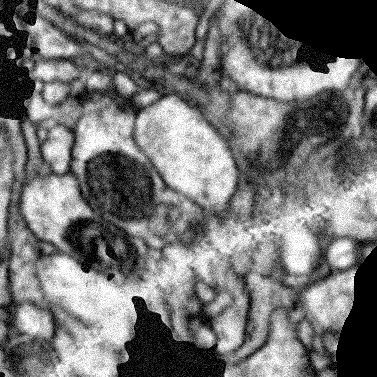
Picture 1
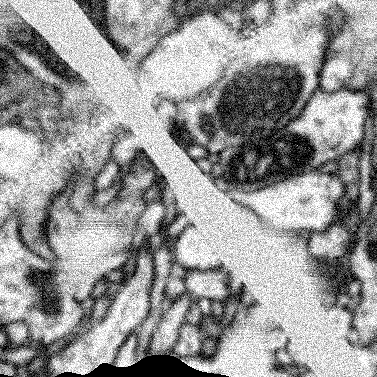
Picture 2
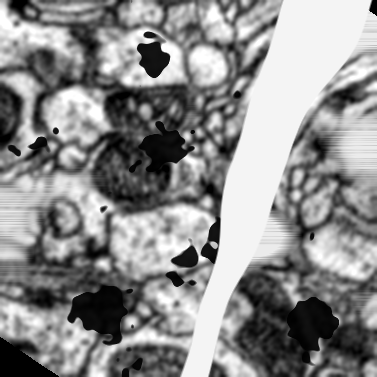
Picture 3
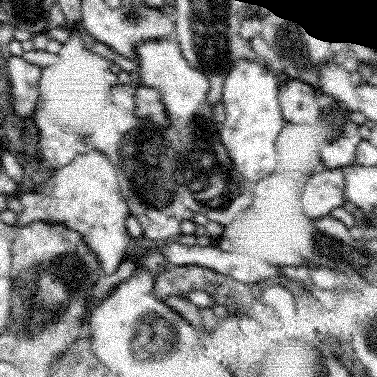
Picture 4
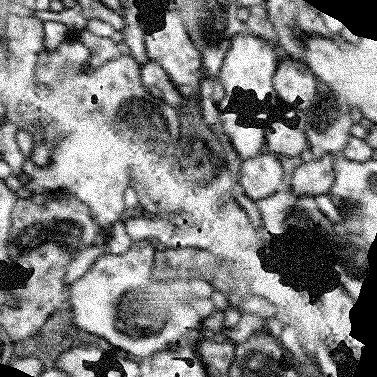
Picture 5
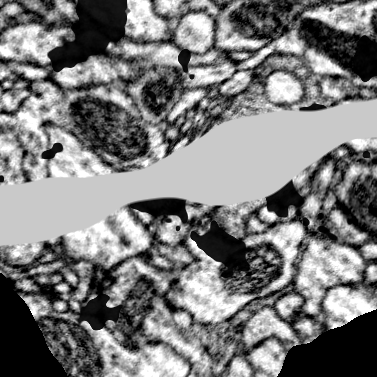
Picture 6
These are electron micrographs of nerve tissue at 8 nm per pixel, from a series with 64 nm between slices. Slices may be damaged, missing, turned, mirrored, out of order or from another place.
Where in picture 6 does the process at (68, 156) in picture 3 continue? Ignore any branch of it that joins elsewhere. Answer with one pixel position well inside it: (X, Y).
(69, 73)

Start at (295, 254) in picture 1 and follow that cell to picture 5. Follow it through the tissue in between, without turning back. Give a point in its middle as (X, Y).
(116, 299)

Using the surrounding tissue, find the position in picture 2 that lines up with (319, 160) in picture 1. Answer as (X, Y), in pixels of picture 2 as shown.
(25, 67)

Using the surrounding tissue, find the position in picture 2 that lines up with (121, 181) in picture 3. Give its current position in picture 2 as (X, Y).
(263, 86)

